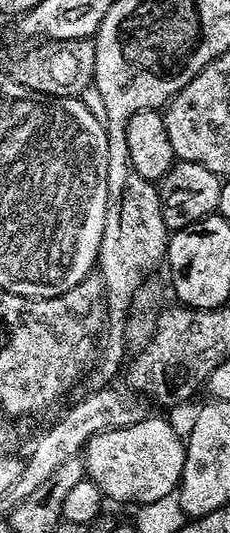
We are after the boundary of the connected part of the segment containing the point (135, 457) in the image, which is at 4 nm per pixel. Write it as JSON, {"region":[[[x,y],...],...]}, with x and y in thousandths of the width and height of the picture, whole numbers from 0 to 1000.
{"region":[[[648,780],[548,803],[413,814],[365,837],[374,895],[452,925],[457,936],[622,946],[752,925],[783,910],[800,876],[804,824],[713,784]]]}

